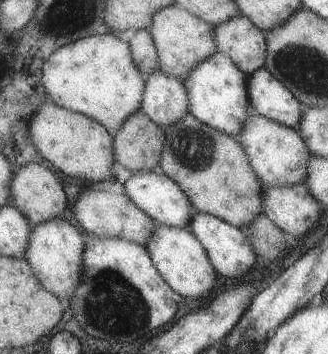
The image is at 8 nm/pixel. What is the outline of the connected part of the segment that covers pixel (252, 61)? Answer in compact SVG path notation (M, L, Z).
M235 16L214 26L216 51L226 55L246 75L264 66L266 41L245 16Z

